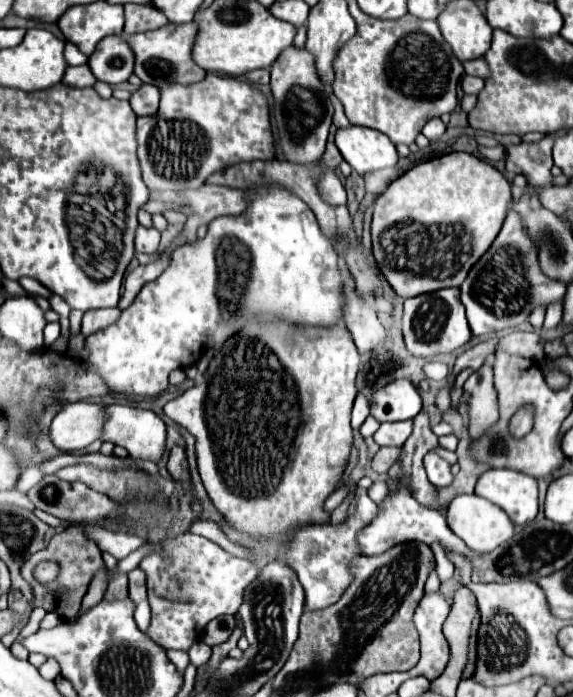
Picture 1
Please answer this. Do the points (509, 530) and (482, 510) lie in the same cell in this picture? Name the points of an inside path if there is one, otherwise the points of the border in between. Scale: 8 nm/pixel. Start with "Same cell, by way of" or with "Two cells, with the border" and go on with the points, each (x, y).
Same cell, by way of (496, 517)

